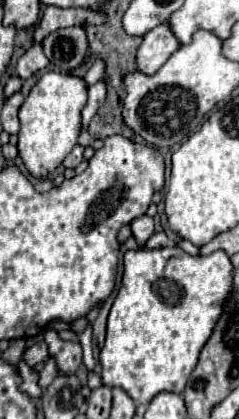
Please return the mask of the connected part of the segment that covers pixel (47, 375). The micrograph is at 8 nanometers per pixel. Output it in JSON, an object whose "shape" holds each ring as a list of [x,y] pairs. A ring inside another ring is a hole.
{"shape":[[[48,358],[46,360],[46,366],[44,366],[44,370],[40,372],[40,380],[38,380],[38,386],[40,386],[40,390],[44,392],[48,386],[50,386],[50,382],[56,378],[56,364],[54,364],[54,360],[52,358]]]}

